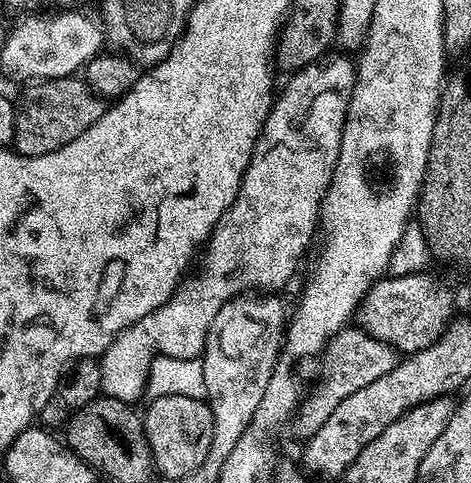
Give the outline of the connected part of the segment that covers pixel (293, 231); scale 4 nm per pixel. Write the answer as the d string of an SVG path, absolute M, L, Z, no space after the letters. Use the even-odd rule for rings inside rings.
M345 56L334 60L308 64L288 77L289 85L280 89L269 111L261 136L253 147L251 162L243 174L237 200L219 218L203 249L203 259L196 269L197 276L190 275L173 297L163 306L151 310L139 322L127 326L107 346L101 357L101 391L111 399L136 402L147 392L151 362L157 356L170 356L184 360L196 360L205 348L205 339L211 324L225 303L242 293L254 290L279 290L297 272L309 243L314 243L319 232L321 203L327 186L333 177L335 162L339 158L339 146L343 138L345 115L351 102L353 87L357 81L357 64Z

